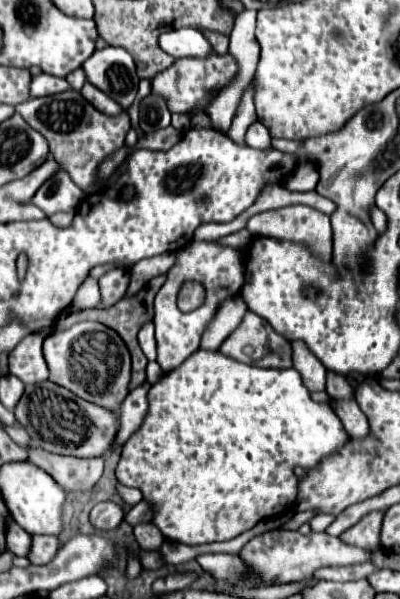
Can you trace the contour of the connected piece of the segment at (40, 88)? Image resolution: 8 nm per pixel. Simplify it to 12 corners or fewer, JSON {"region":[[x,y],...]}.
{"region":[[33,76],[31,96],[51,96],[69,90],[65,78]]}

